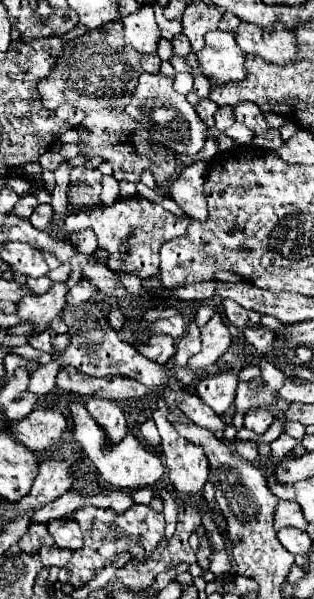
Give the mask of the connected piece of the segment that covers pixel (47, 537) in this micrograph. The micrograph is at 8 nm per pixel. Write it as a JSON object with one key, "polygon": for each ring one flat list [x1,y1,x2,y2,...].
{"polygon":[[32,523,32,525,28,527,28,533,20,539,22,549,28,551,28,553,32,553,32,555,34,555,34,551,38,551,42,545,52,545,52,543,54,543,54,539,52,539,52,535,48,533,46,523]]}

